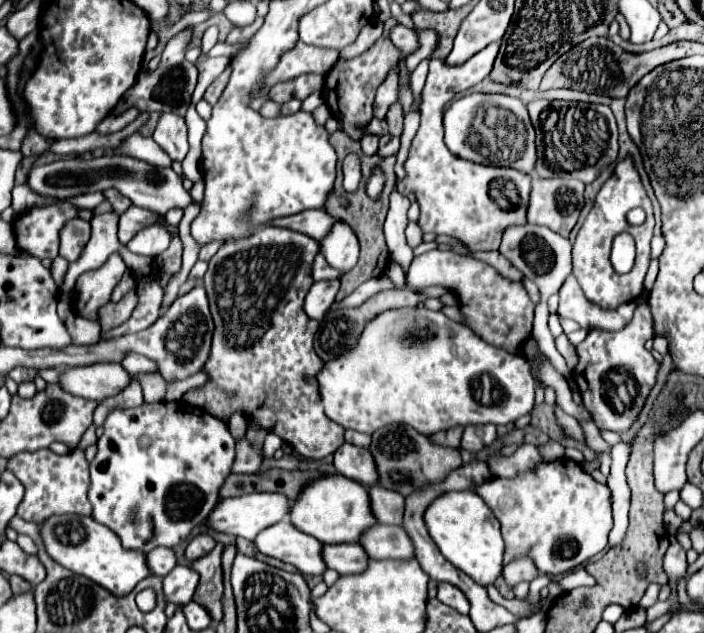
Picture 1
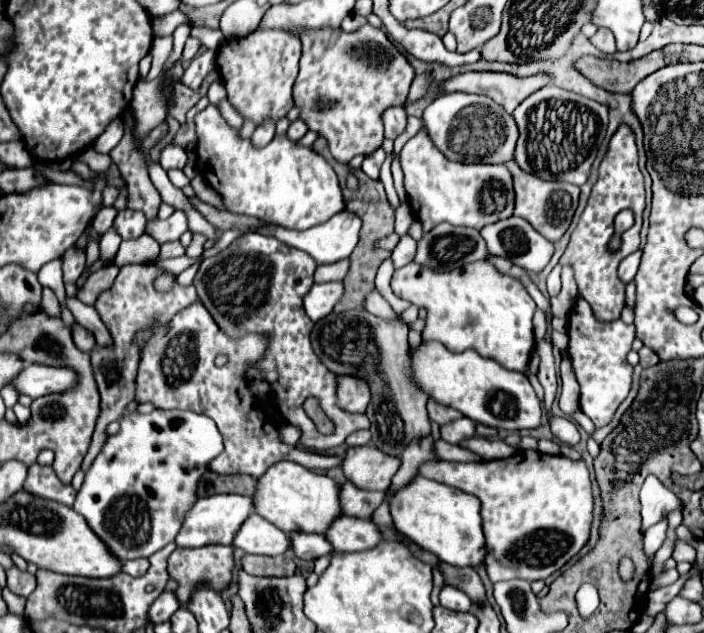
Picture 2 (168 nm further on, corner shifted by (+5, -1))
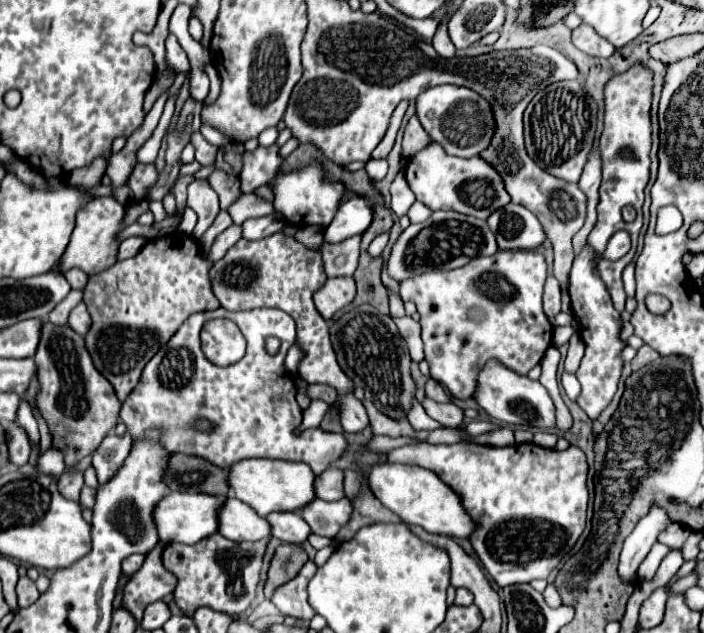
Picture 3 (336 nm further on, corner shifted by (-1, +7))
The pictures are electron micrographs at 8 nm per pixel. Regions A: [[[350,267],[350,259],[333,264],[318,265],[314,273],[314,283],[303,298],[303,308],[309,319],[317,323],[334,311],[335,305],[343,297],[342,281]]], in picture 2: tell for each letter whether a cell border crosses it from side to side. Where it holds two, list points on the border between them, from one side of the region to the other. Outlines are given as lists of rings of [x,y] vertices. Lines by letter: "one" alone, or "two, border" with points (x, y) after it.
A: two, border (341, 281), (333, 280), (314, 283)

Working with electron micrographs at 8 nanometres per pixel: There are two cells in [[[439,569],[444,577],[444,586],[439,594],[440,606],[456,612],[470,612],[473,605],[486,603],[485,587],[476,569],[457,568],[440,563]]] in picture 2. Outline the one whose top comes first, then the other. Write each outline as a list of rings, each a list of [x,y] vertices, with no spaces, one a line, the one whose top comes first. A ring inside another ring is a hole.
[[[440,563],[439,569],[444,577],[444,585],[455,587],[469,596],[474,605],[486,603],[485,587],[480,580],[476,569],[465,567],[457,568],[449,564]]]
[[[448,585],[442,586],[441,594],[439,594],[440,606],[448,610],[456,612],[470,612],[474,604],[469,599],[469,596],[463,591],[458,591],[455,587]]]

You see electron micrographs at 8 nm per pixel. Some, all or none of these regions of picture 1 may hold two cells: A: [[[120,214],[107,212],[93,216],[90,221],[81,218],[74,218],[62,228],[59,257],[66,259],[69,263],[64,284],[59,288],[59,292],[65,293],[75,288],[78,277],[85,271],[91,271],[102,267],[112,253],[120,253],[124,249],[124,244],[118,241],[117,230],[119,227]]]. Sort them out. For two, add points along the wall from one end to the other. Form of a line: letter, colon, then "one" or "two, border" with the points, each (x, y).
A: two, border (89, 221), (90, 236), (80, 256), (75, 261), (69, 263)

